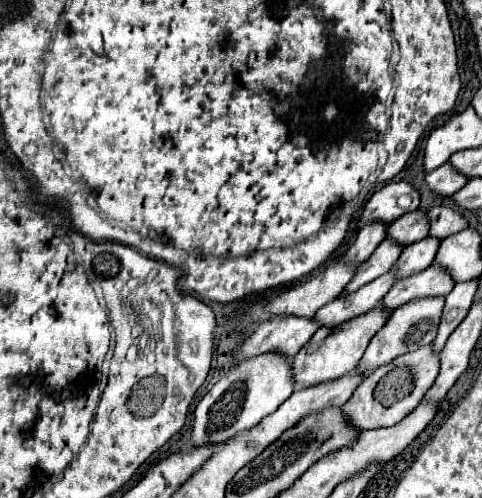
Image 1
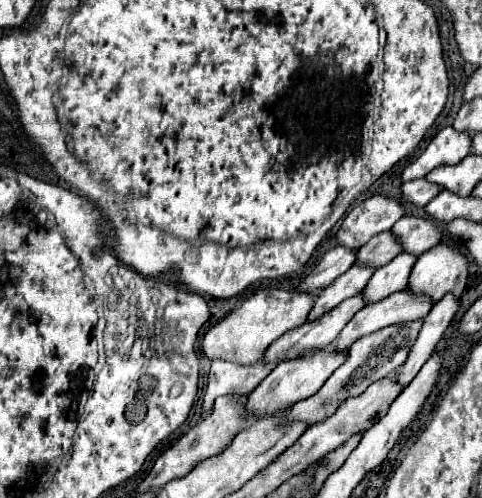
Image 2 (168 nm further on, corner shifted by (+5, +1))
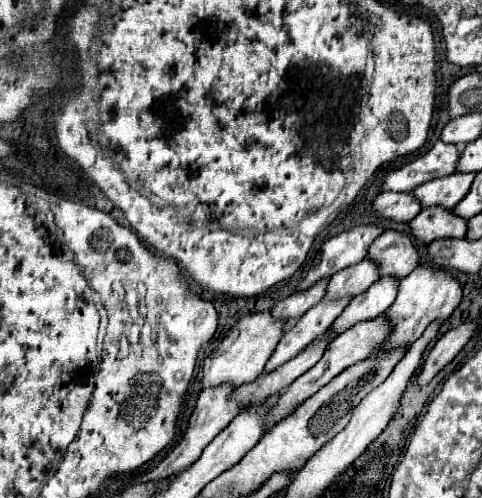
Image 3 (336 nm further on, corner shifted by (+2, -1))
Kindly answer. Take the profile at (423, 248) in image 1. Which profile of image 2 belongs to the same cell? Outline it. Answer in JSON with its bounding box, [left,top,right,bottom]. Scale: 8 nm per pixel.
[362,254,414,304]

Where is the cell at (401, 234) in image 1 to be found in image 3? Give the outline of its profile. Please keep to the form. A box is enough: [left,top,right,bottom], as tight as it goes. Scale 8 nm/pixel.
[325,258,379,298]

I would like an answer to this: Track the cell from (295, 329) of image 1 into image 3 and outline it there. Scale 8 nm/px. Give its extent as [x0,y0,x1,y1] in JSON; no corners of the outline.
[135,384,243,482]

